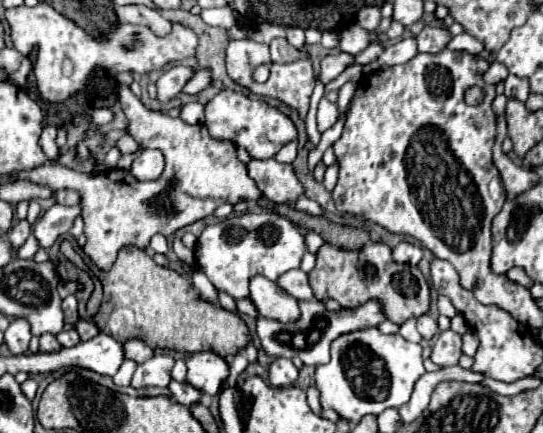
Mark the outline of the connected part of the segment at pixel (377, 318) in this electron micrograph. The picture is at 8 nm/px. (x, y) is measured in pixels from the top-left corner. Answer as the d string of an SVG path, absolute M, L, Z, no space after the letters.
M369 299L365 305L351 309L351 311L329 311L321 301L299 301L299 319L293 323L281 323L265 317L257 317L257 335L261 341L261 347L267 355L273 357L299 357L305 365L321 365L329 361L329 345L343 333L359 331L365 327L375 327L381 321L385 321L385 309L377 299Z

